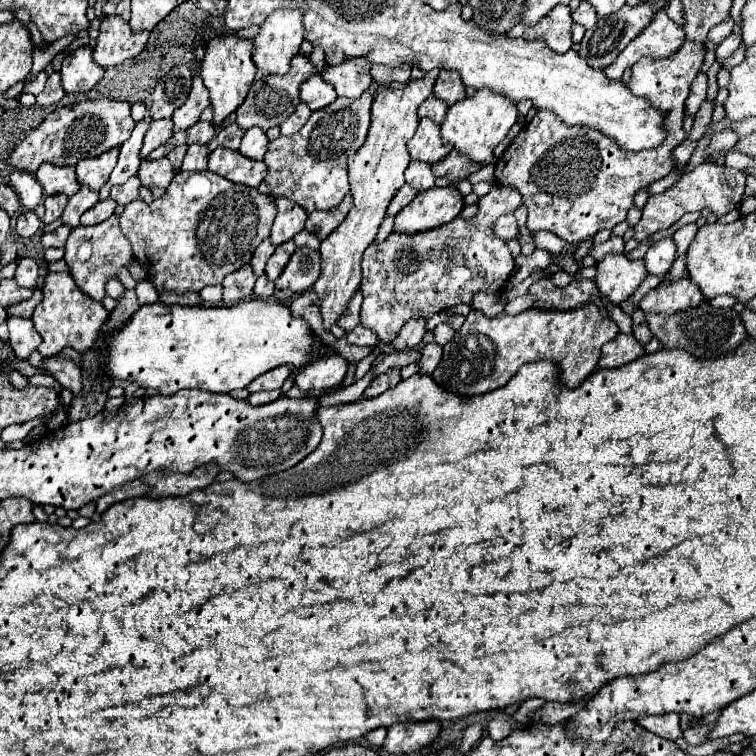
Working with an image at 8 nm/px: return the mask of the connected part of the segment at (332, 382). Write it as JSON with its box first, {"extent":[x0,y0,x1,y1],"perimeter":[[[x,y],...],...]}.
{"extent":[296,354,348,392],"perimeter":[[[340,354],[324,356],[298,370],[296,386],[304,392],[338,388],[344,382],[346,372],[348,372],[348,362]]]}

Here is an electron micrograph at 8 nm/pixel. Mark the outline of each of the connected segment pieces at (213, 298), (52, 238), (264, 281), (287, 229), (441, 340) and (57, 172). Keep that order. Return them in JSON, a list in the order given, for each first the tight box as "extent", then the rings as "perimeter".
[{"extent":[199,285,222,302],"perimeter":[[[216,285],[205,287],[199,292],[199,294],[205,302],[218,302],[222,298],[222,286]]]},{"extent":[40,226,72,248],"perimeter":[[[60,226],[60,228],[56,228],[54,232],[44,232],[42,238],[40,238],[42,248],[50,248],[50,246],[62,248],[62,246],[66,244],[66,238],[68,238],[70,230],[72,230],[70,226]]]},{"extent":[254,274,274,300],"perimeter":[[[262,274],[258,280],[256,280],[256,286],[254,286],[254,294],[262,300],[270,300],[272,294],[274,294],[274,282],[266,278],[266,274]]]},{"extent":[270,198,308,246],"perimeter":[[[276,198],[274,204],[278,214],[270,232],[270,242],[274,246],[280,246],[282,242],[292,240],[292,236],[304,228],[308,214],[306,210],[302,210],[296,202],[290,202],[288,198]]]},{"extent":[434,324,454,346],"perimeter":[[[438,324],[434,328],[434,342],[440,346],[444,346],[452,336],[454,336],[454,328],[450,328],[448,324]]]},{"extent":[36,164,80,196],"perimeter":[[[42,164],[36,172],[36,180],[44,188],[46,194],[68,194],[72,196],[80,184],[76,182],[74,166],[54,166],[54,164]]]}]

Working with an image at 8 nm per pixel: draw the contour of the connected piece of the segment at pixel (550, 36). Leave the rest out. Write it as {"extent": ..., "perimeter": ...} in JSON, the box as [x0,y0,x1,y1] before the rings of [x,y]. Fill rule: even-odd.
{"extent":[508,6,572,52],"perimeter":[[[556,6],[548,16],[544,16],[536,26],[526,26],[518,22],[508,36],[512,38],[532,38],[532,40],[542,40],[546,46],[550,46],[554,52],[566,52],[572,46],[572,16],[568,6]]]}

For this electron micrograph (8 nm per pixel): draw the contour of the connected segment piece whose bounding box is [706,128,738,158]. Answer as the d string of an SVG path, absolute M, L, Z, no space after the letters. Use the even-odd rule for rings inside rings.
M726 128L726 130L714 132L712 140L710 140L710 146L706 150L706 158L710 158L710 154L720 152L724 148L732 148L736 144L736 140L738 140L738 134L734 132L734 128Z

